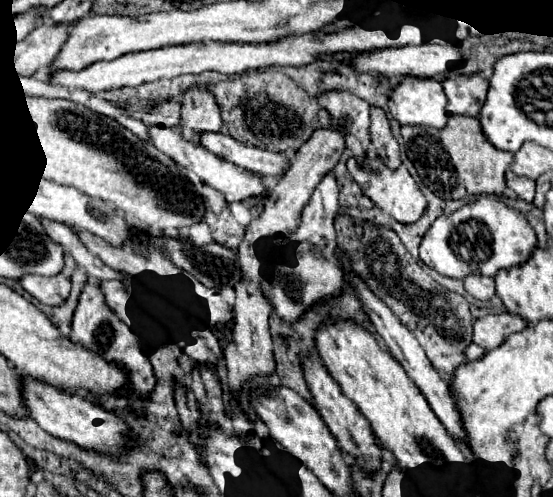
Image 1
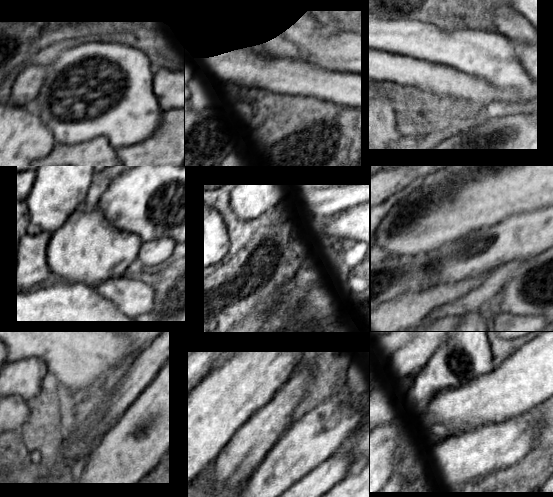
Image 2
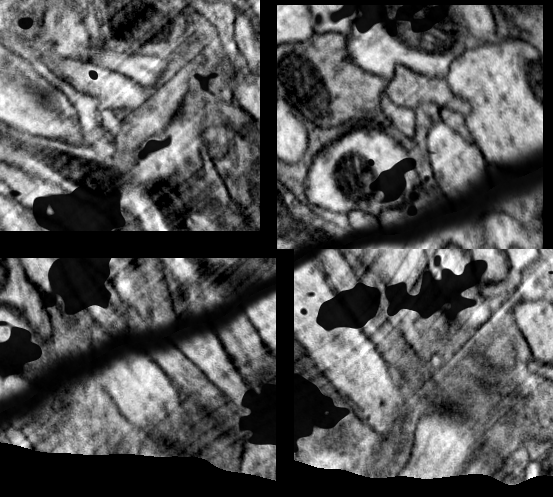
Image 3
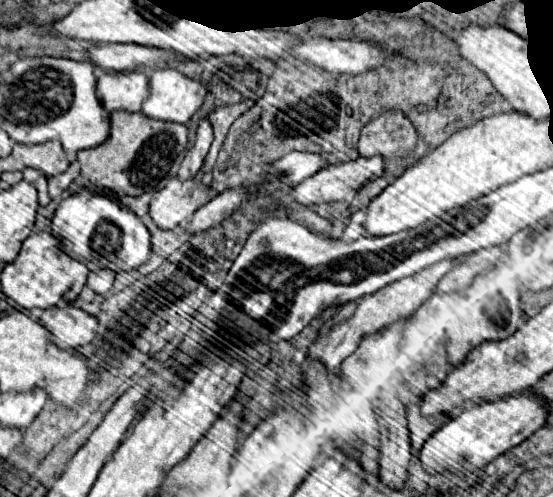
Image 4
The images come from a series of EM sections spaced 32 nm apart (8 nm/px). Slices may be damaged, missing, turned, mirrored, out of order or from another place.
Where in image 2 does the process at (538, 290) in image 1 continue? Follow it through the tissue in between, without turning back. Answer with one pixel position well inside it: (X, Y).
(86, 249)

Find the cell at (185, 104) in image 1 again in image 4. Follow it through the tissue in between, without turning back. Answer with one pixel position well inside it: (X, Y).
(391, 135)

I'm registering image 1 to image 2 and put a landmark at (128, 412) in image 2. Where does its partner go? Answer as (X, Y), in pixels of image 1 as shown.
(452, 443)

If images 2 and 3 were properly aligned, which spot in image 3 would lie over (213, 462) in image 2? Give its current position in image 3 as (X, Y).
(264, 344)

